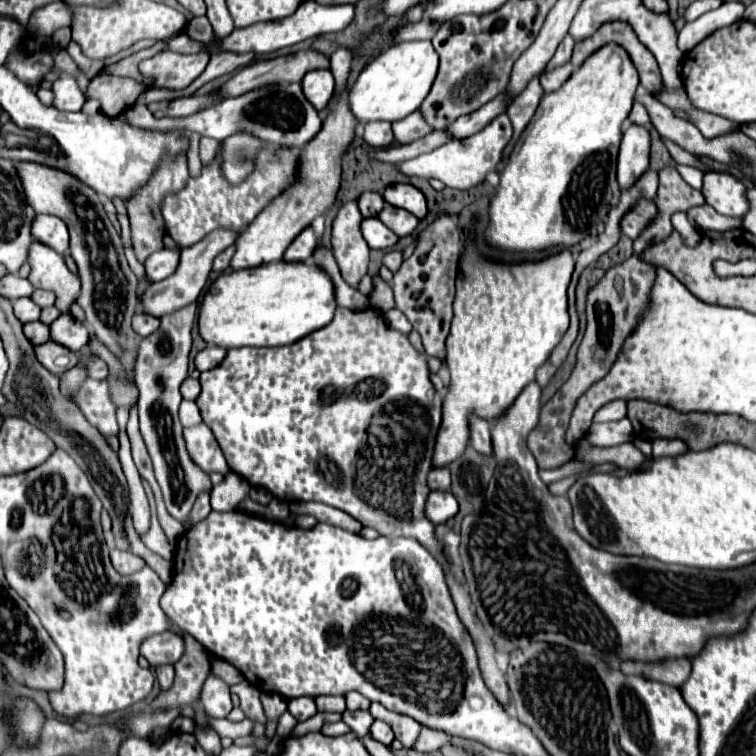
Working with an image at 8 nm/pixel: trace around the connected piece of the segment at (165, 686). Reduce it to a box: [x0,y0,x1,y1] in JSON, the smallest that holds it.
[155,665,175,691]

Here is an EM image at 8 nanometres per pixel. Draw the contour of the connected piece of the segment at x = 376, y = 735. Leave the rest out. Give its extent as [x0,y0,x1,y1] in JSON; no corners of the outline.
[369,721,393,745]

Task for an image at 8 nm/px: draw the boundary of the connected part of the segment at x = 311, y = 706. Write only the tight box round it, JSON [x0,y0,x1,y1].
[287,697,317,721]

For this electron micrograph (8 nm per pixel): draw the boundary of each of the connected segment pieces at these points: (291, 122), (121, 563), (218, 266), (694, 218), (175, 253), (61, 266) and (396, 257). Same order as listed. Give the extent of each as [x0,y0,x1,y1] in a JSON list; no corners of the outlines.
[[161,83,321,149],[111,549,145,575],[213,245,235,273],[687,204,741,231],[145,247,181,281],[29,241,81,313],[383,251,403,273]]

